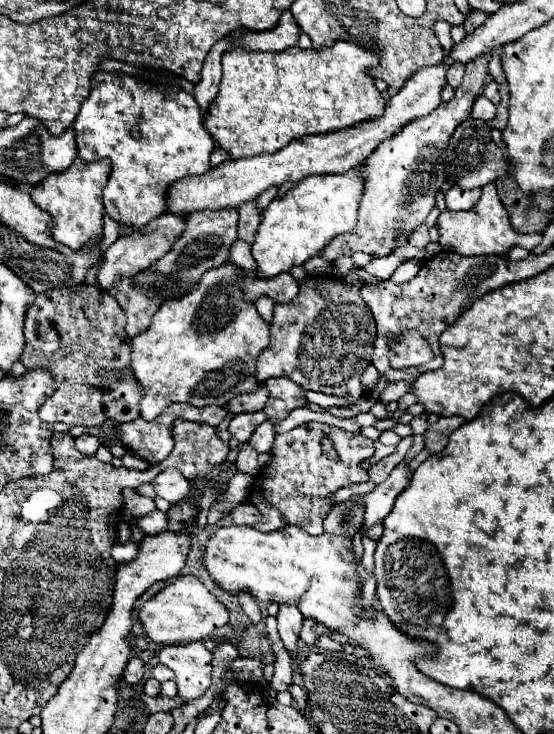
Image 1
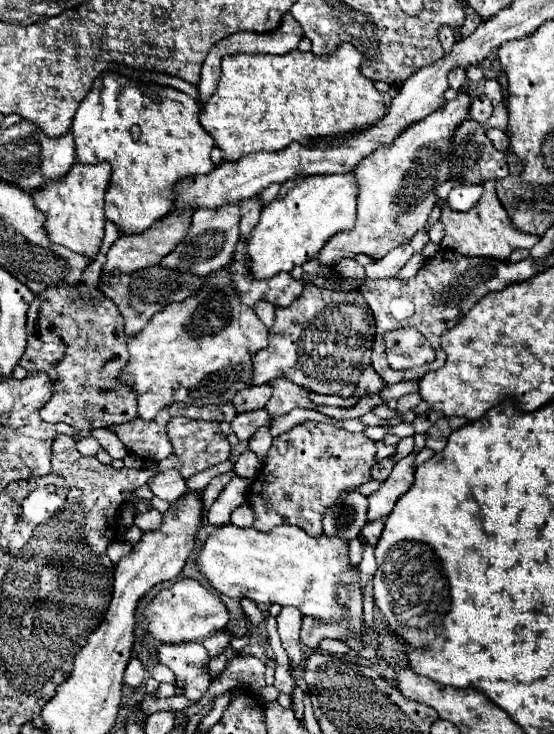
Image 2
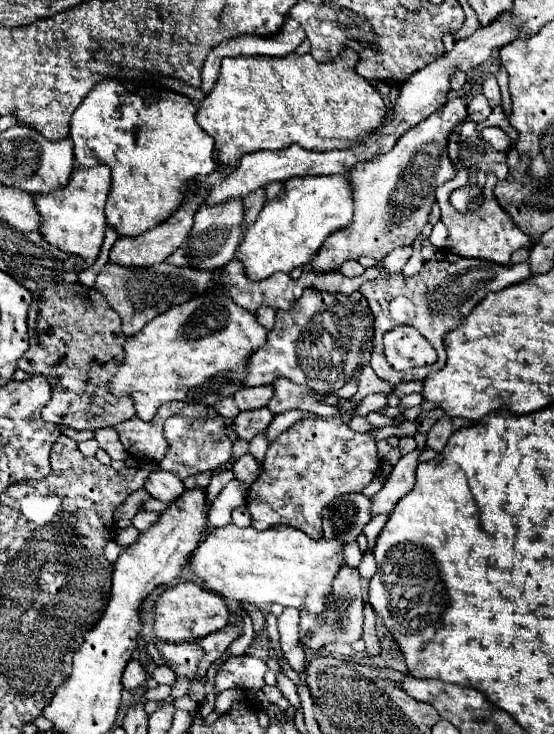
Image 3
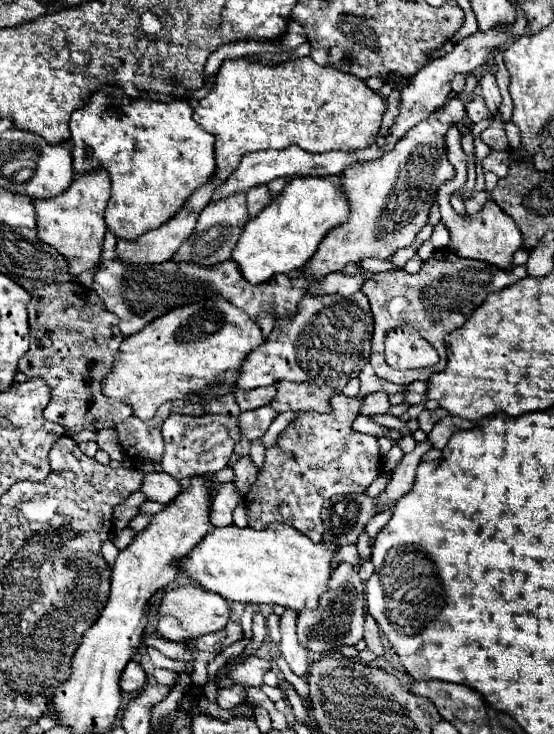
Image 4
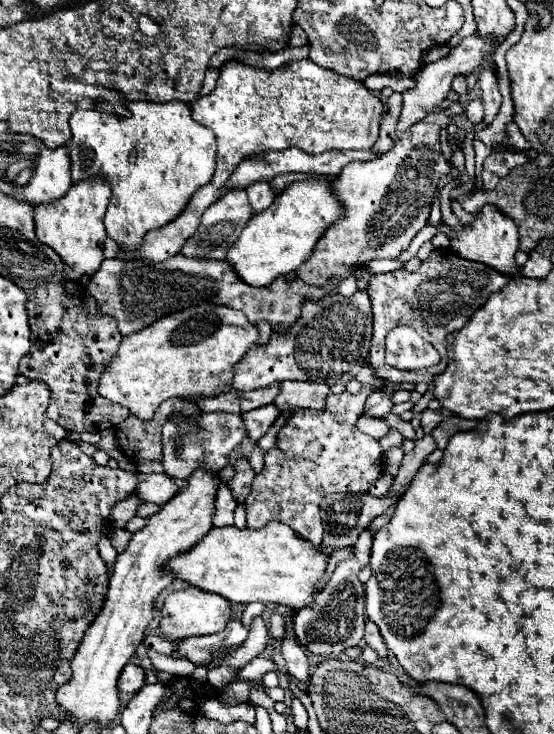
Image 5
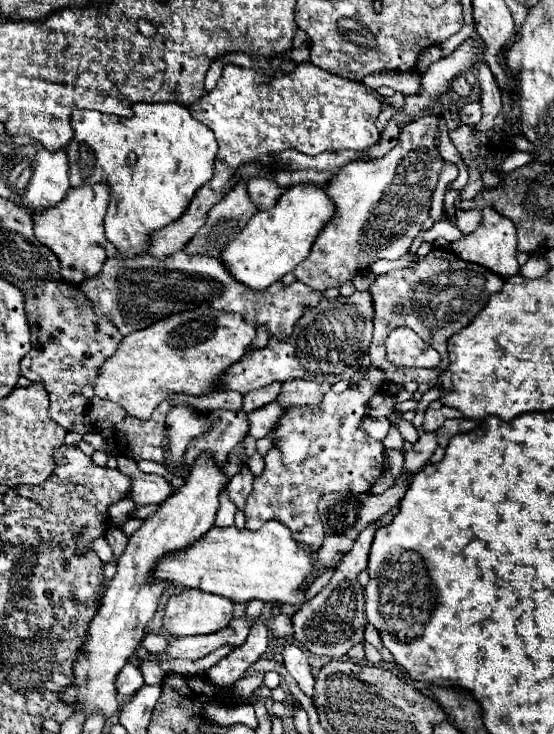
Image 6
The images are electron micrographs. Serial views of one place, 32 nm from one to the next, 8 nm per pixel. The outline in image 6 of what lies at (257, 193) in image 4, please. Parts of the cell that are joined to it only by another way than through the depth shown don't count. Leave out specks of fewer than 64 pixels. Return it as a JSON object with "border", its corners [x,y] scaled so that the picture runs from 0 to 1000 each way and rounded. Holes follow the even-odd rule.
{"border":[[[477,243],[477,245],[451,245],[448,248],[448,264],[451,264],[451,272],[455,278],[466,283],[466,286],[477,286],[477,283],[491,283],[498,278],[498,272],[505,270],[513,259],[502,256],[502,251],[487,243]]]}

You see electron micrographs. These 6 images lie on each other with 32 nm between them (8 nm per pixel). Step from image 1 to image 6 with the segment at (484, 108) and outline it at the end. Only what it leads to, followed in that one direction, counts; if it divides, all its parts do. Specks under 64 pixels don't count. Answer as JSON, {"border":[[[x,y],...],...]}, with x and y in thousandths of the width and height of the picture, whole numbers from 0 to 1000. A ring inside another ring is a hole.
{"border":[[[865,138],[845,139],[845,142],[830,150],[830,161],[834,161],[834,166],[841,166],[841,169],[848,169],[848,172],[863,169],[866,161],[870,161],[870,144]]]}

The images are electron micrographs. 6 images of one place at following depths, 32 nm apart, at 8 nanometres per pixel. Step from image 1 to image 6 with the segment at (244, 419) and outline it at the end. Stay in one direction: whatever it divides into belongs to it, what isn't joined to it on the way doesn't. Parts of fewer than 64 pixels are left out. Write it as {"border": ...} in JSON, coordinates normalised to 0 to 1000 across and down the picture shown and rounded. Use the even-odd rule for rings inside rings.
{"border":[[[491,548],[491,550],[477,553],[477,556],[455,559],[448,564],[448,591],[458,599],[480,594],[484,586],[491,586],[502,578],[502,572],[505,572],[509,564],[513,564],[513,559],[509,559],[509,553],[502,548]]]}

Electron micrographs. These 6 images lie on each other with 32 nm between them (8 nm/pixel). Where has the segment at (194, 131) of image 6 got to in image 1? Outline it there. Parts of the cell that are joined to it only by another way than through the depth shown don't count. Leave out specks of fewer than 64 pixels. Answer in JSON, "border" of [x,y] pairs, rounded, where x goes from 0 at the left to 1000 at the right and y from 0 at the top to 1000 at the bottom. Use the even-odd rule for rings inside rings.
{"border":[[[173,98],[159,136],[130,169],[148,218],[202,218],[202,243],[188,256],[188,283],[199,297],[238,311],[267,305],[300,289],[300,259],[318,245],[379,232],[386,191],[365,169],[347,128],[310,114],[245,112],[213,98]]]}

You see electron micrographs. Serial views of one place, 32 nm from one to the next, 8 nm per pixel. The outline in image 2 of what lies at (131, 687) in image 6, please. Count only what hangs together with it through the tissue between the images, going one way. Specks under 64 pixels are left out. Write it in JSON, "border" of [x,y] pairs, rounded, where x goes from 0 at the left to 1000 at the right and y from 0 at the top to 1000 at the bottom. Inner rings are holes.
{"border":[[[238,896],[231,902],[231,907],[227,907],[227,916],[224,916],[224,932],[245,937],[245,935],[253,935],[260,929],[260,921],[264,921],[264,916],[260,916],[256,902],[249,896]]]}

